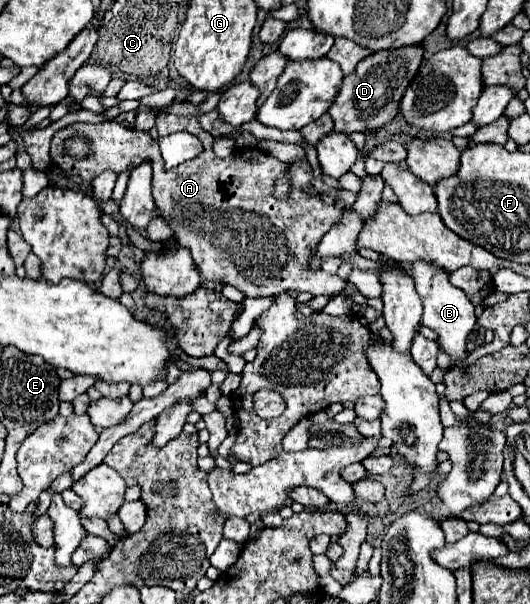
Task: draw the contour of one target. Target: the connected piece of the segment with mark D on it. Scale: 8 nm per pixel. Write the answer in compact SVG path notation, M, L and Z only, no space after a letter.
M420 45L380 51L380 53L372 53L366 59L362 59L356 65L356 69L344 77L340 93L336 95L328 111L334 121L334 131L344 133L344 135L350 135L356 131L366 133L366 131L378 131L380 127L390 123L398 115L404 89L410 85L420 63L422 63Z

